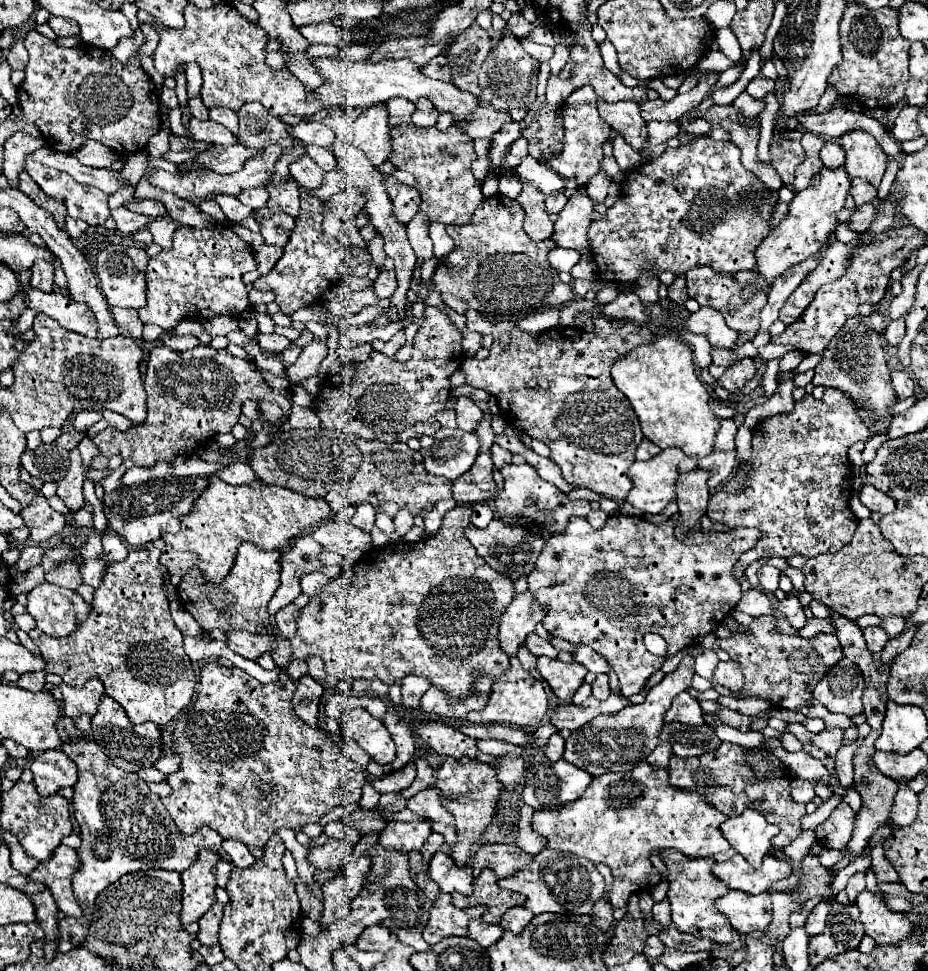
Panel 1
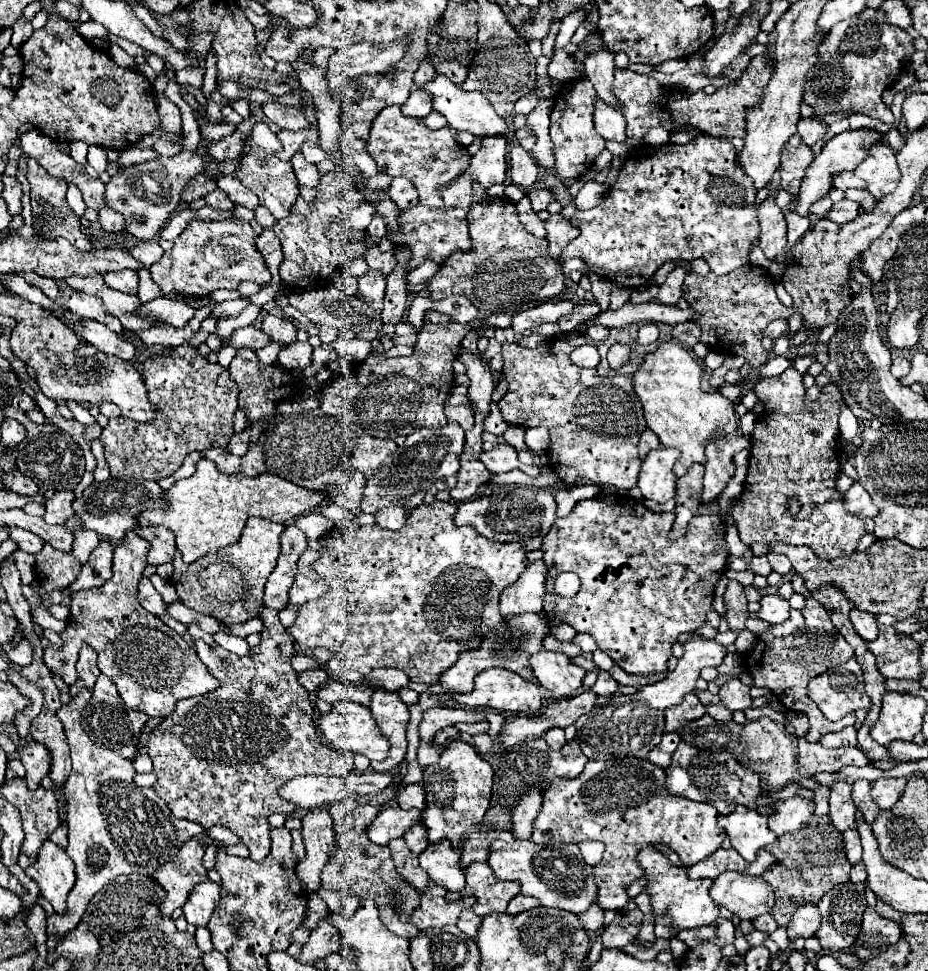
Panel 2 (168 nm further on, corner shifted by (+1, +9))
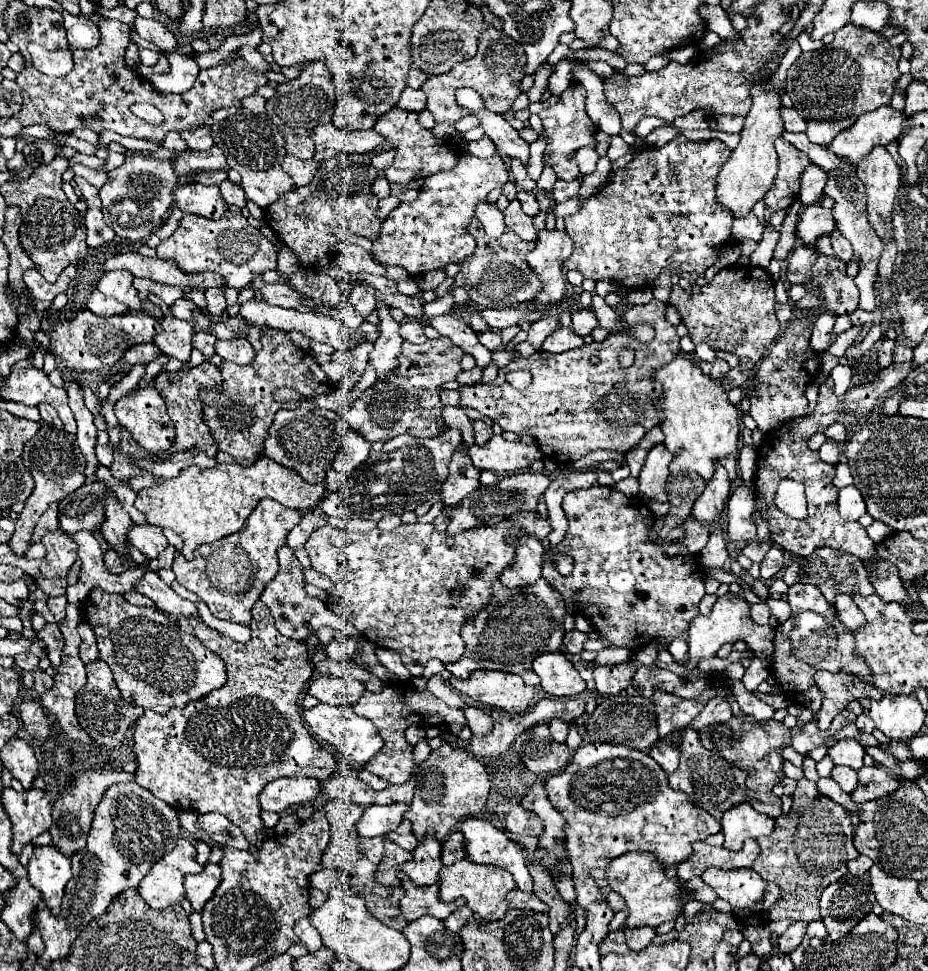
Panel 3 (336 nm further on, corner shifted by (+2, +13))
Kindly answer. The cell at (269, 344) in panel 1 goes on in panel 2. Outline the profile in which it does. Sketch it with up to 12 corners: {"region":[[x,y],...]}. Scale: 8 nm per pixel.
{"region":[[253,326],[237,328],[229,346],[259,350],[269,338]]}

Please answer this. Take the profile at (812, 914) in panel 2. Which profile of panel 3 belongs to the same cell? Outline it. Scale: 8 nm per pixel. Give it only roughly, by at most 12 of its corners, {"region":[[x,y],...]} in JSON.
{"region":[[792,922],[788,930],[774,940],[782,954],[802,942],[806,922]]}

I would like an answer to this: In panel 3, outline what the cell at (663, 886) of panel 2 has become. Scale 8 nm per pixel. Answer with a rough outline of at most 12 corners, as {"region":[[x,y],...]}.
{"region":[[652,852],[606,868],[628,906],[626,926],[660,926],[682,914],[684,882]]}

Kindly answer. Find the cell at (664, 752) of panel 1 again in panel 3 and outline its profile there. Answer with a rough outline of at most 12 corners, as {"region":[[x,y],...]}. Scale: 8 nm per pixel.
{"region":[[660,742],[648,752],[670,774],[678,766],[676,744]]}

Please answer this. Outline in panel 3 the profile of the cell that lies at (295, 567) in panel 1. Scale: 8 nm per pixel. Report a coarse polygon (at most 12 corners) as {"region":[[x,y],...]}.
{"region":[[280,546],[280,570],[260,600],[270,608],[278,632],[308,642],[330,626],[358,648],[366,640],[350,622],[308,600],[300,560]]}

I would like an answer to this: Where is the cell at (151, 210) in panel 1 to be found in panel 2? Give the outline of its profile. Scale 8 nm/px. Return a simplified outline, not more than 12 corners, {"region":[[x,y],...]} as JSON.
{"region":[[201,154],[123,168],[105,204],[127,234],[153,240],[179,208]]}

